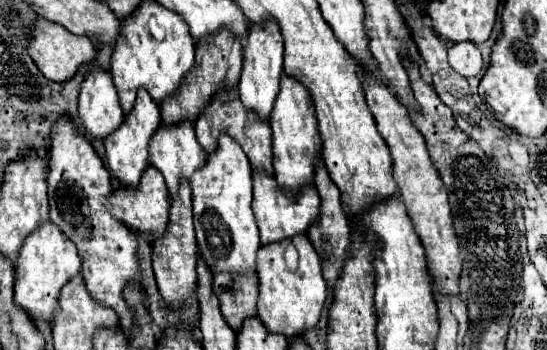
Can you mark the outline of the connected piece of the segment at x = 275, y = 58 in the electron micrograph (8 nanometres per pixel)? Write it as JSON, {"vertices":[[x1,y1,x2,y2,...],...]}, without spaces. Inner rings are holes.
{"vertices":[[268,22,266,26,250,24,250,32,244,42,244,66,242,78,238,84,240,100,248,112,254,112,260,122,268,122,274,102,280,92,280,78,282,78,282,34,276,24]]}

